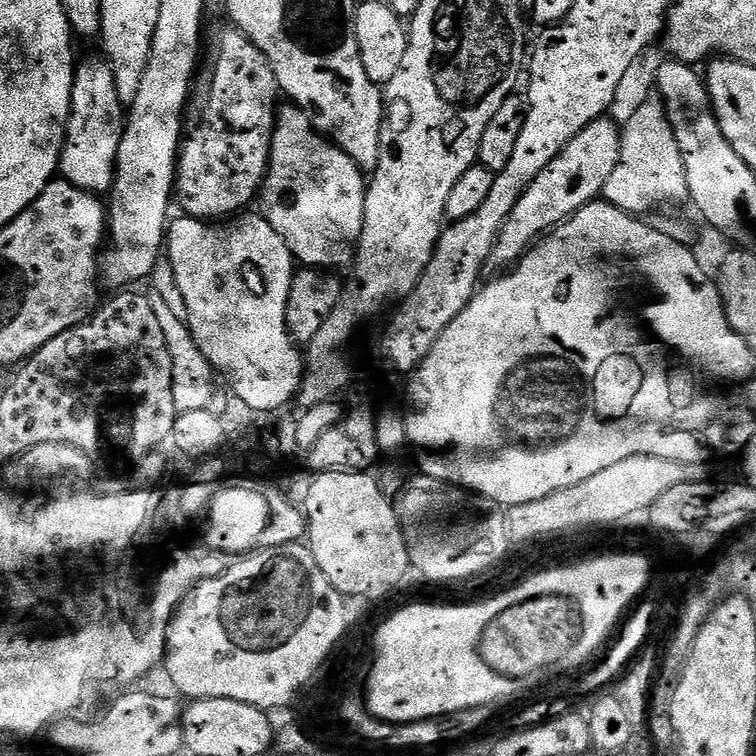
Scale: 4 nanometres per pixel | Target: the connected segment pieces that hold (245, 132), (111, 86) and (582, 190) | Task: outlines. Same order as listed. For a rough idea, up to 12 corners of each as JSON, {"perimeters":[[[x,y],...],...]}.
{"perimeters":[[[218,29],[186,107],[175,191],[209,222],[261,195],[274,70]],[[76,65],[58,172],[108,194],[126,123],[112,65]],[[590,122],[530,182],[488,258],[511,269],[603,193],[619,123]]]}

